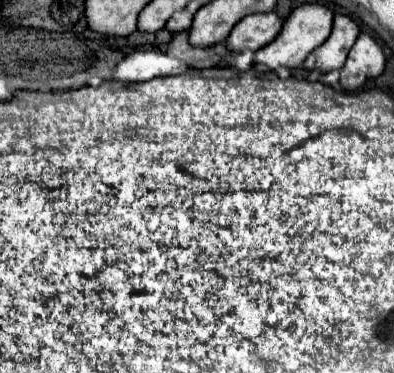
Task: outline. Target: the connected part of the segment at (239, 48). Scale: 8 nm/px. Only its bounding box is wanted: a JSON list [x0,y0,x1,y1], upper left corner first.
[225,12,283,52]

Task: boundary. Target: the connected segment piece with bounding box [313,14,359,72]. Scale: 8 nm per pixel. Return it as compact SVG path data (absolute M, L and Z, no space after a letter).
M337 14L333 20L333 30L331 30L329 38L313 52L317 58L317 68L321 72L331 72L331 70L343 68L343 64L347 60L347 52L355 44L357 36L359 36L357 24L351 18Z

